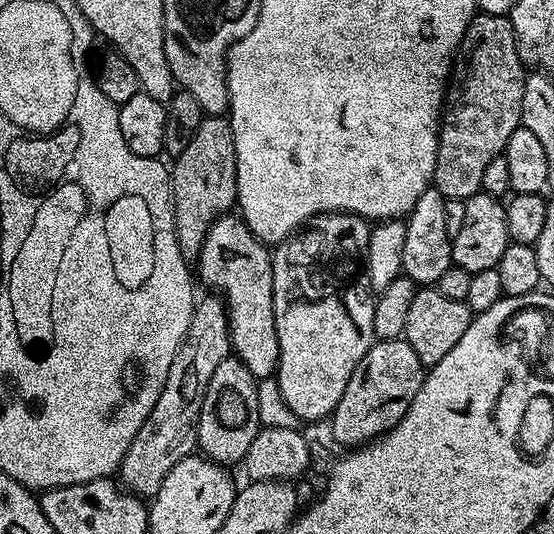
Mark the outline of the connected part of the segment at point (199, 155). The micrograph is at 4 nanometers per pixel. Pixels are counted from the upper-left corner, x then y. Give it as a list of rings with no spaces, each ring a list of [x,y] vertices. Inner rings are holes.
[[[206,116],[194,132],[186,152],[171,163],[172,207],[176,221],[178,244],[185,258],[196,260],[206,240],[206,232],[224,214],[237,205],[236,153],[231,121],[224,116]]]

